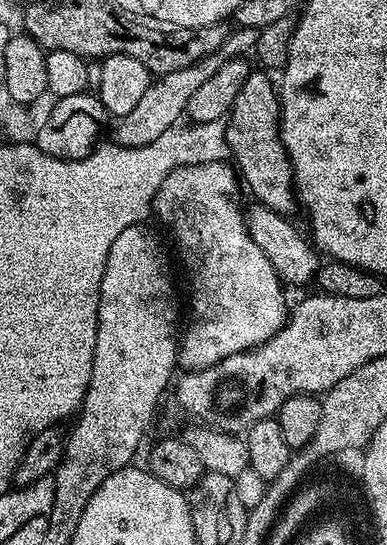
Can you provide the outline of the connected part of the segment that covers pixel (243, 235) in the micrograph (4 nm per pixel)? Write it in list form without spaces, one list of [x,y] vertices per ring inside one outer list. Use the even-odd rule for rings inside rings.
[[[231,162],[199,163],[198,165],[186,165],[174,169],[168,174],[166,181],[162,181],[162,185],[152,202],[155,218],[160,218],[161,225],[172,234],[172,239],[176,242],[177,249],[180,250],[180,259],[184,262],[184,271],[188,274],[188,328],[185,331],[183,328],[178,339],[178,363],[181,368],[184,367],[188,371],[201,371],[207,367],[213,367],[218,361],[222,361],[226,357],[234,357],[234,353],[254,349],[258,345],[270,341],[270,337],[274,337],[274,333],[282,330],[284,324],[288,321],[290,303],[284,300],[285,284],[274,269],[274,265],[270,265],[270,257],[266,257],[266,253],[262,253],[262,249],[258,249],[254,237],[250,237],[248,226],[244,220],[245,208],[243,206],[240,208],[240,191],[242,192],[242,183],[238,178],[235,166]]]

